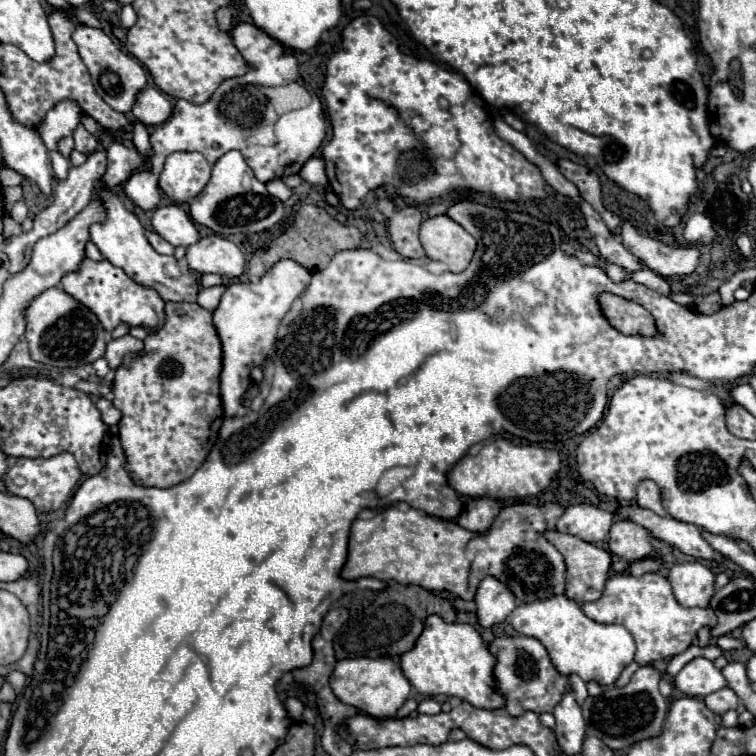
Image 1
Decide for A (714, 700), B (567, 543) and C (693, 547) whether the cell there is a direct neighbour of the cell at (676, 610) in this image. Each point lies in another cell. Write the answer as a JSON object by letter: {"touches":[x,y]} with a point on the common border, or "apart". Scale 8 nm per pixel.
{"A":"apart","B":{"touches":[601,592]},"C":"apart"}

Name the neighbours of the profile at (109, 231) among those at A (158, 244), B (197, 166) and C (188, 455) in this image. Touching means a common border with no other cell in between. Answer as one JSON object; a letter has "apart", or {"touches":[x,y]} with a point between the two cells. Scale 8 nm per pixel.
{"A":{"touches":[153,247]},"B":"apart","C":{"touches":[180,301]}}

